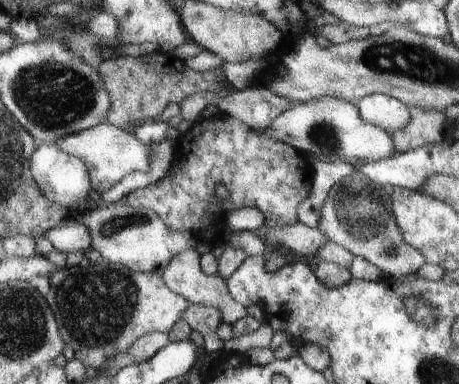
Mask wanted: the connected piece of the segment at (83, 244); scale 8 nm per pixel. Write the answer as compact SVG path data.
M74 222L72 226L56 226L56 228L50 228L44 238L52 244L52 248L56 252L62 252L62 254L68 254L68 252L76 252L76 250L88 250L90 248L90 234L88 230L84 228L84 224L78 224Z

